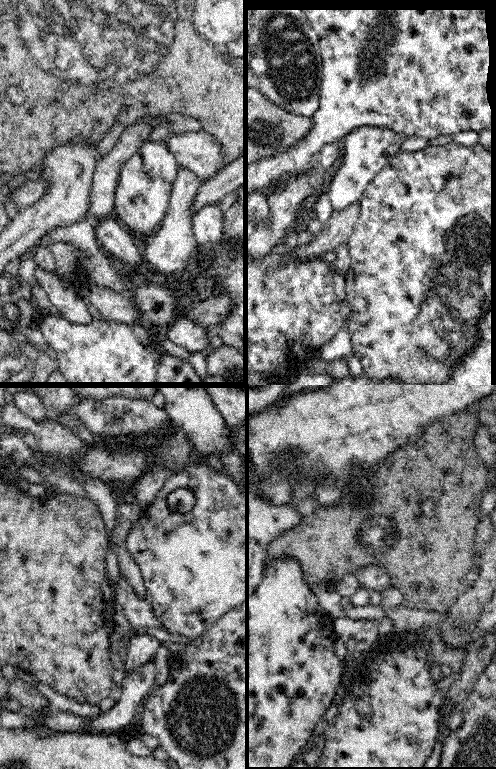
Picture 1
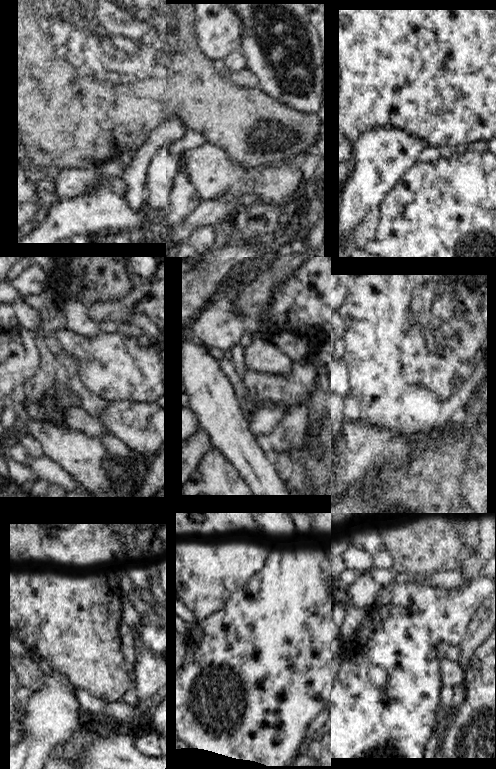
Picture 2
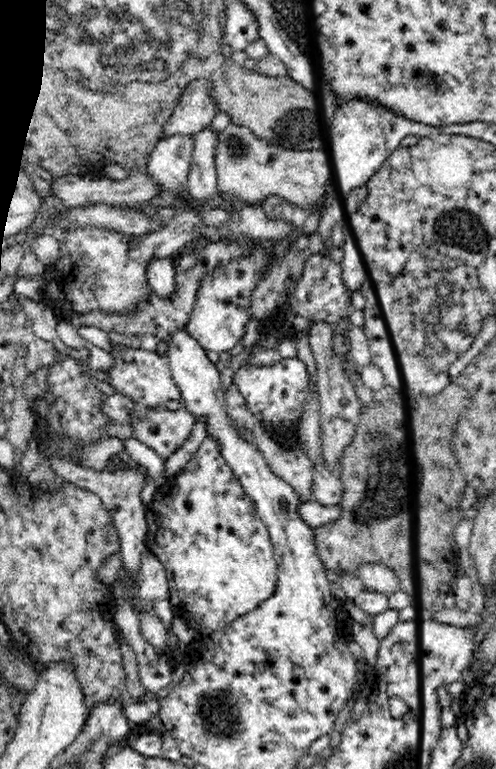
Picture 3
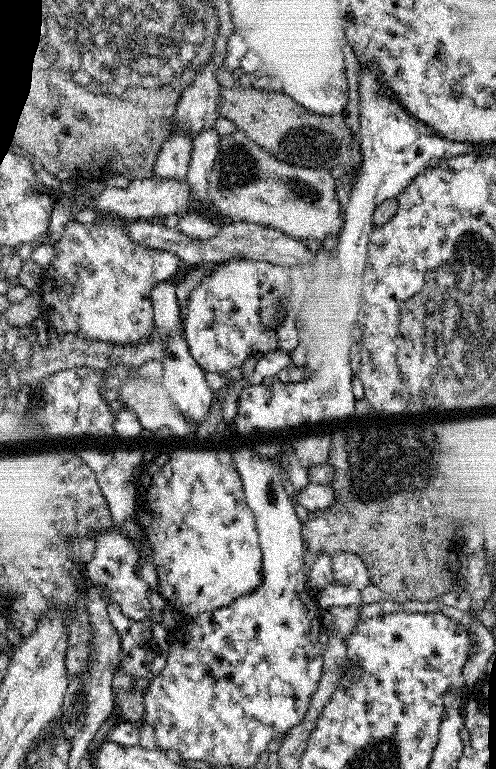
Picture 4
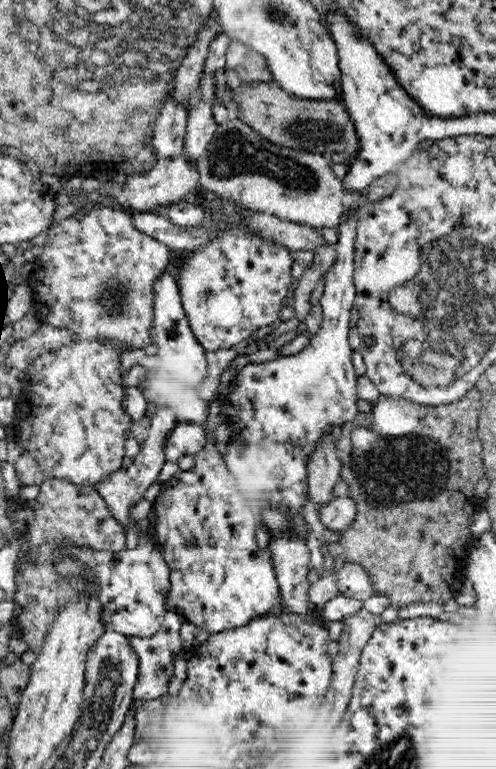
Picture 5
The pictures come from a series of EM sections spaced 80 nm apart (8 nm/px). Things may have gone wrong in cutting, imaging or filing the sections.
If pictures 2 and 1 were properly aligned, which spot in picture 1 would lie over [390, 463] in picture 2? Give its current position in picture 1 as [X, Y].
[400, 418]

